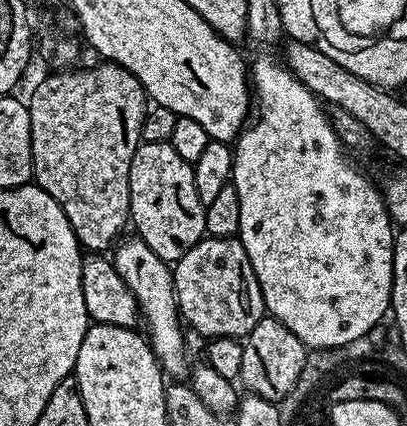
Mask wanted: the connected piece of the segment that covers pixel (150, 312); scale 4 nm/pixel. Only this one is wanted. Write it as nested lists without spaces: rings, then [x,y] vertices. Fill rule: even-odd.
[[[119,240],[112,253],[116,271],[120,275],[120,279],[124,279],[128,291],[132,291],[134,302],[138,305],[141,324],[143,326],[146,324],[147,330],[145,329],[145,332],[148,334],[150,347],[163,370],[170,374],[178,373],[183,368],[183,372],[188,365],[184,321],[178,310],[177,295],[174,291],[174,274],[171,266],[162,261],[160,255],[156,255],[156,251],[152,251],[152,247],[145,245],[142,240],[126,240]]]

